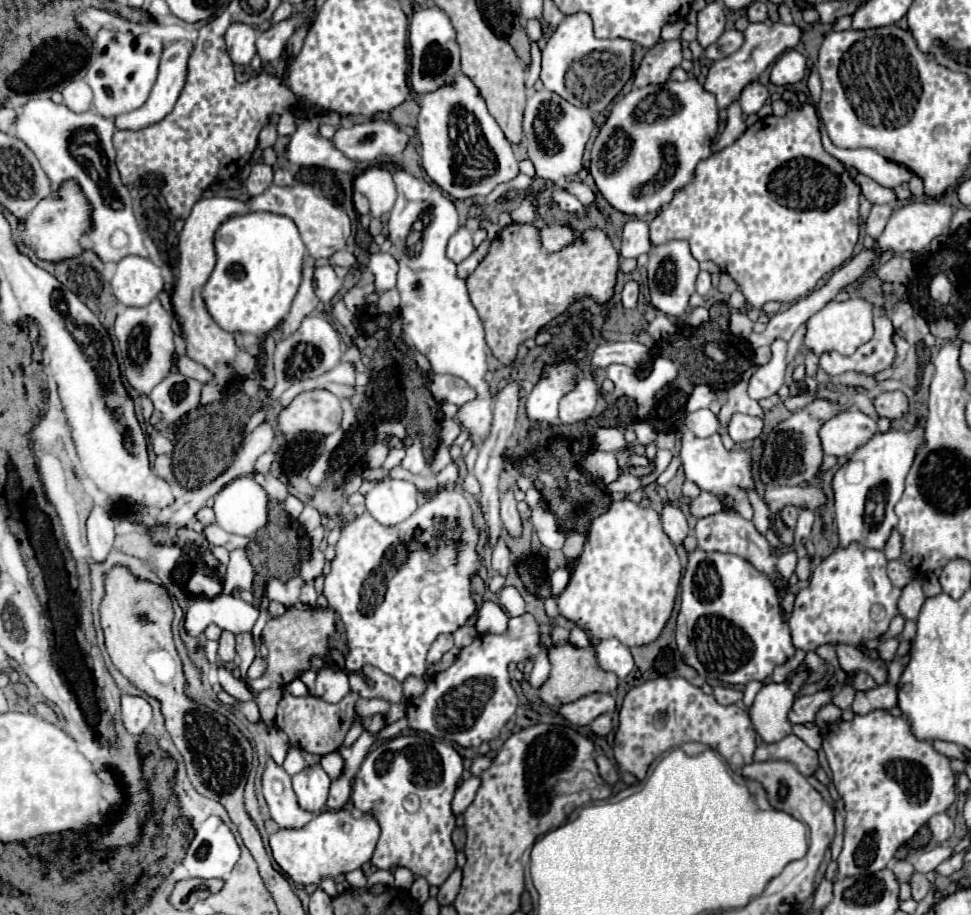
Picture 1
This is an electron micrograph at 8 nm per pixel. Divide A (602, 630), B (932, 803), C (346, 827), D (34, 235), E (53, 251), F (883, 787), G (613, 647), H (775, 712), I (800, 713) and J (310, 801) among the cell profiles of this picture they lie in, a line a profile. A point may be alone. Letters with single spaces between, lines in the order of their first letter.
A
B F
C
D E
G
H
I
J

